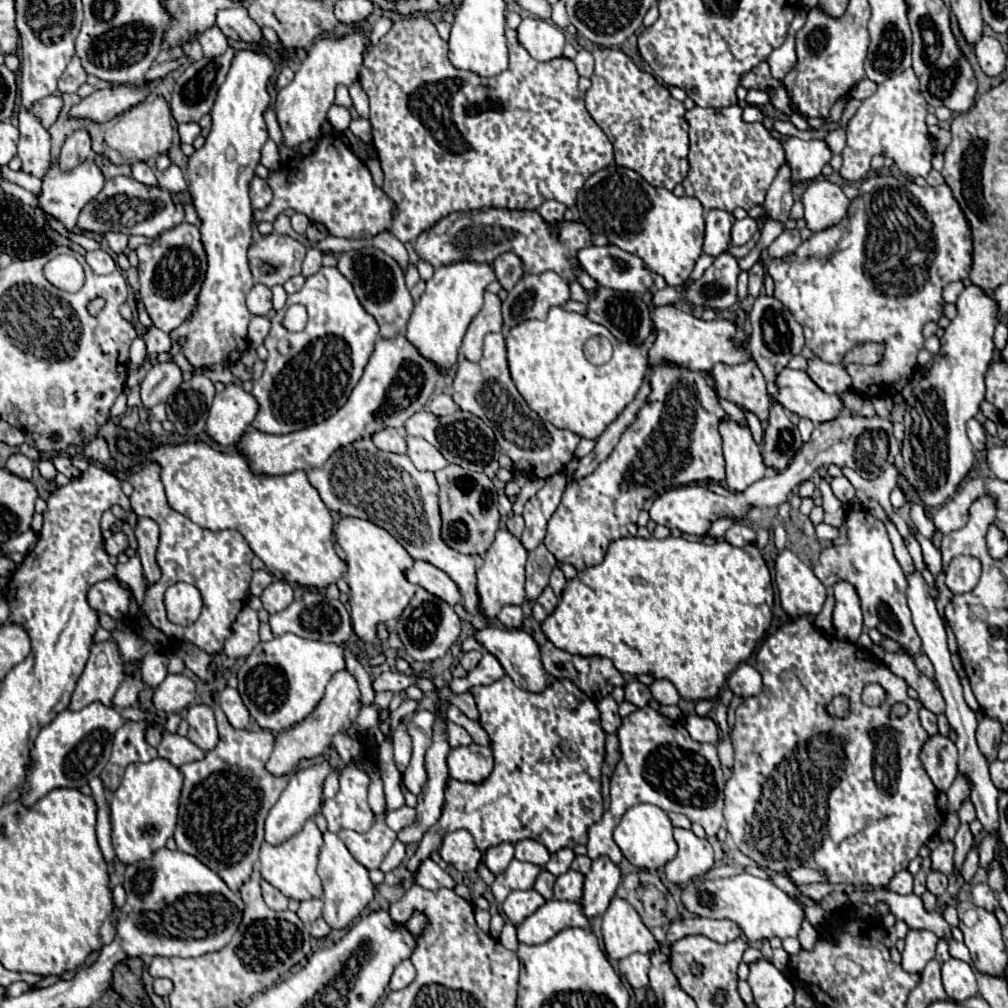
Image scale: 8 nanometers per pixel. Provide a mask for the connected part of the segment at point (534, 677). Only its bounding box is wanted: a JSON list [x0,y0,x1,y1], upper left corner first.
[472,627,552,691]

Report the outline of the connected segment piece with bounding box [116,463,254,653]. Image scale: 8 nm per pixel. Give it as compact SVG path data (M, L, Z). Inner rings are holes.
M146 463L140 471L126 475L126 471L118 471L116 477L120 481L130 481L134 485L134 493L130 495L132 509L138 517L149 517L158 523L160 527L160 545L156 553L156 561L162 569L162 577L156 585L146 589L146 601L144 601L144 613L148 615L150 623L160 629L170 641L186 641L192 643L206 653L218 653L222 649L222 643L232 633L232 621L246 605L246 599L250 595L250 579L252 579L252 567L250 561L254 557L252 549L248 547L246 539L238 531L208 531L196 523L192 523L182 513L174 511L166 497L164 487L160 481L160 467L156 463ZM174 583L190 583L200 593L204 593L204 607L200 613L200 619L196 619L192 625L182 627L176 623L170 623L166 619L166 607L164 607L164 591Z

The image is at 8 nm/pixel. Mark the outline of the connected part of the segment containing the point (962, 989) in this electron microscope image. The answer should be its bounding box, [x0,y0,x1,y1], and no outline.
[942,959,978,1001]

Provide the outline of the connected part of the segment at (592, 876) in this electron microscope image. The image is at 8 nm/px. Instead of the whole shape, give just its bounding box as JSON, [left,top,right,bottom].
[582,857,620,919]

